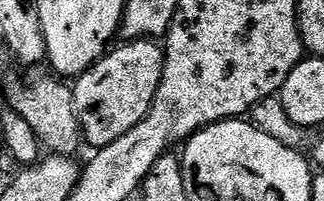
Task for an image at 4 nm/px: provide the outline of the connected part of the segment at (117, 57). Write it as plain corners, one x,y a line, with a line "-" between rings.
130,40
122,45
126,46
103,54
89,70
78,75
72,86
78,129
83,139
91,142
94,148
112,144
112,140
120,140
124,132
136,128
136,124
144,120
162,79
166,55
157,41

